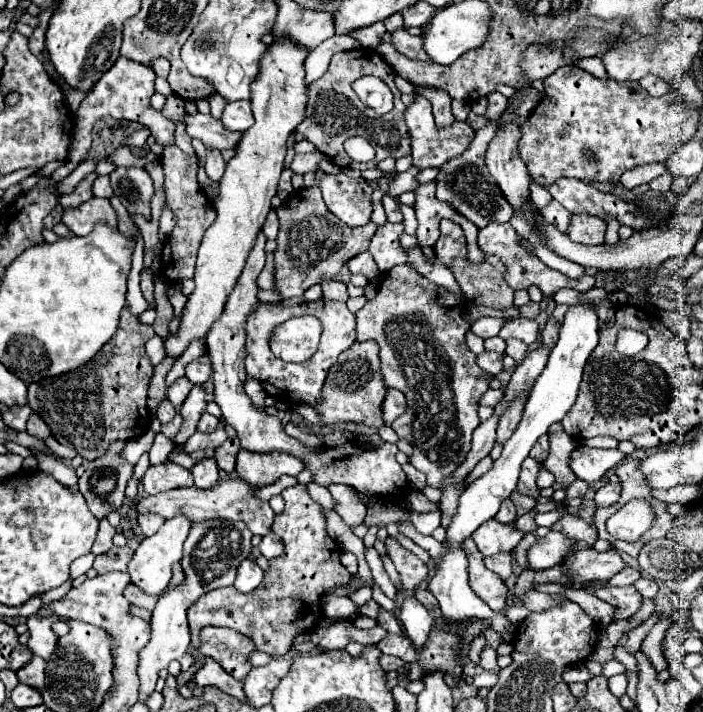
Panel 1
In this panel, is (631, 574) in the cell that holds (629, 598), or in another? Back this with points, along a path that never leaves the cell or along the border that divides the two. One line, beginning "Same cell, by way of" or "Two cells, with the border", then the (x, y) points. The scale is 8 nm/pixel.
Two cells, with the border (594, 585), (623, 587), (636, 584)

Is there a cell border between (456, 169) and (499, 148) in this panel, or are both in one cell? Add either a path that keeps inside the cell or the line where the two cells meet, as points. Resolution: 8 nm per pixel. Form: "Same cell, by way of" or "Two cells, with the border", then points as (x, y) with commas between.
Two cells, with the border (499, 125), (497, 134), (495, 134), (493, 141), (490, 141), (488, 145), (485, 162), (498, 187), (502, 190), (504, 199), (510, 204), (513, 216)

